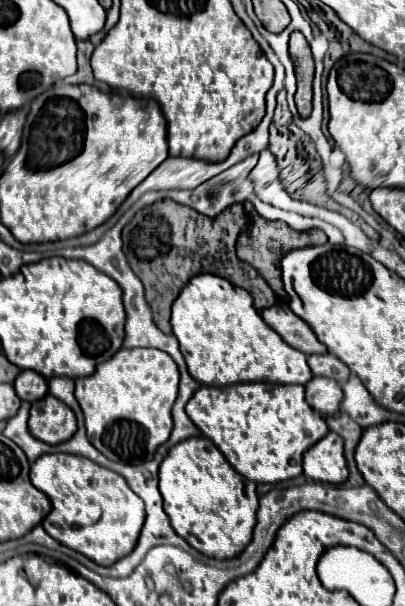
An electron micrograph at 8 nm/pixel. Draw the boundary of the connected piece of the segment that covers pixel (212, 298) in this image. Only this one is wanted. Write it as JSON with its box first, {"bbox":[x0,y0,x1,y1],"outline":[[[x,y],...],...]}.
{"bbox":[172,274,312,386],"outline":[[[214,274],[194,276],[186,288],[178,294],[172,304],[172,330],[180,342],[180,352],[186,358],[188,372],[206,386],[230,386],[238,382],[270,382],[270,384],[306,384],[312,378],[312,372],[306,364],[306,354],[286,346],[252,306],[252,296],[218,278]]]}

